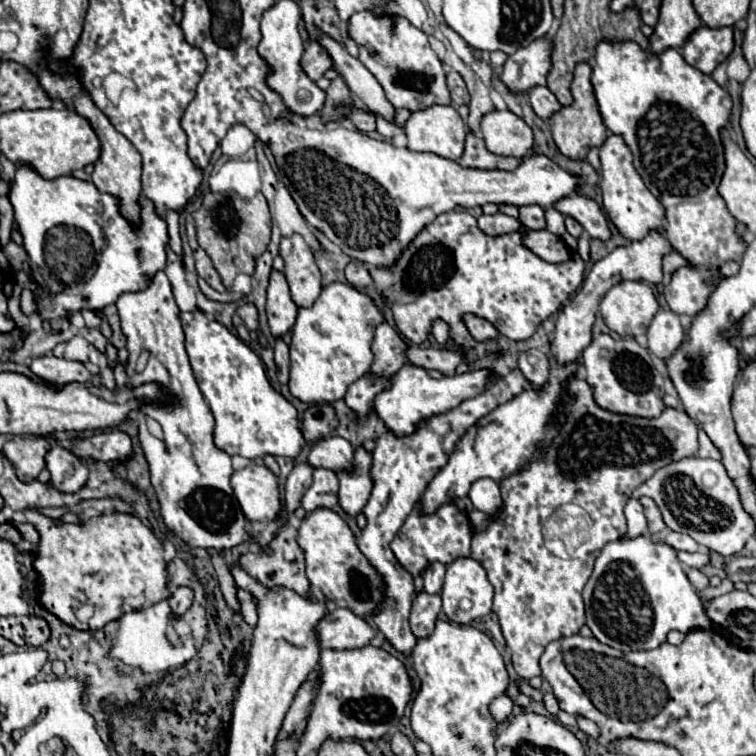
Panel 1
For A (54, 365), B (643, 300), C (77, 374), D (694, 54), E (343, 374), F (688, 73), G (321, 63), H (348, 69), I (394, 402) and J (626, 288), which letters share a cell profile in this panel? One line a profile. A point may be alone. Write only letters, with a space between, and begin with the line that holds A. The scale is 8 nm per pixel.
A C
B J
D
E
F
G
H
I

